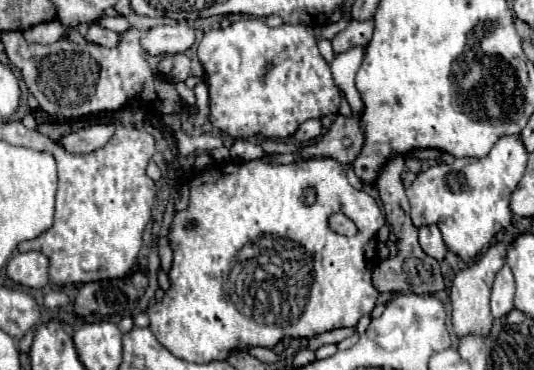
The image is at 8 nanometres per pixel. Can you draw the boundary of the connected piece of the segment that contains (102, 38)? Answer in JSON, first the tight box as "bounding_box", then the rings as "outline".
{"bounding_box":[84,25,120,47],"outline":[[[92,25],[88,29],[88,33],[84,35],[86,41],[92,41],[92,43],[98,43],[102,47],[114,47],[118,41],[120,41],[120,35],[114,33],[114,31],[108,31],[104,27],[98,27],[98,25]]]}

